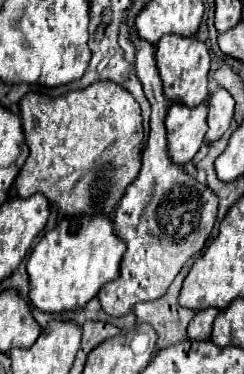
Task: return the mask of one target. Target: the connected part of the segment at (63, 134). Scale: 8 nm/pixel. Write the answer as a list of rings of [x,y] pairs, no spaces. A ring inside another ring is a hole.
[[[94,82],[88,88],[74,90],[56,98],[30,92],[20,100],[22,128],[30,156],[16,176],[16,190],[22,198],[42,192],[48,202],[66,214],[112,214],[126,188],[140,172],[140,150],[144,142],[140,106],[128,90],[114,82]]]

